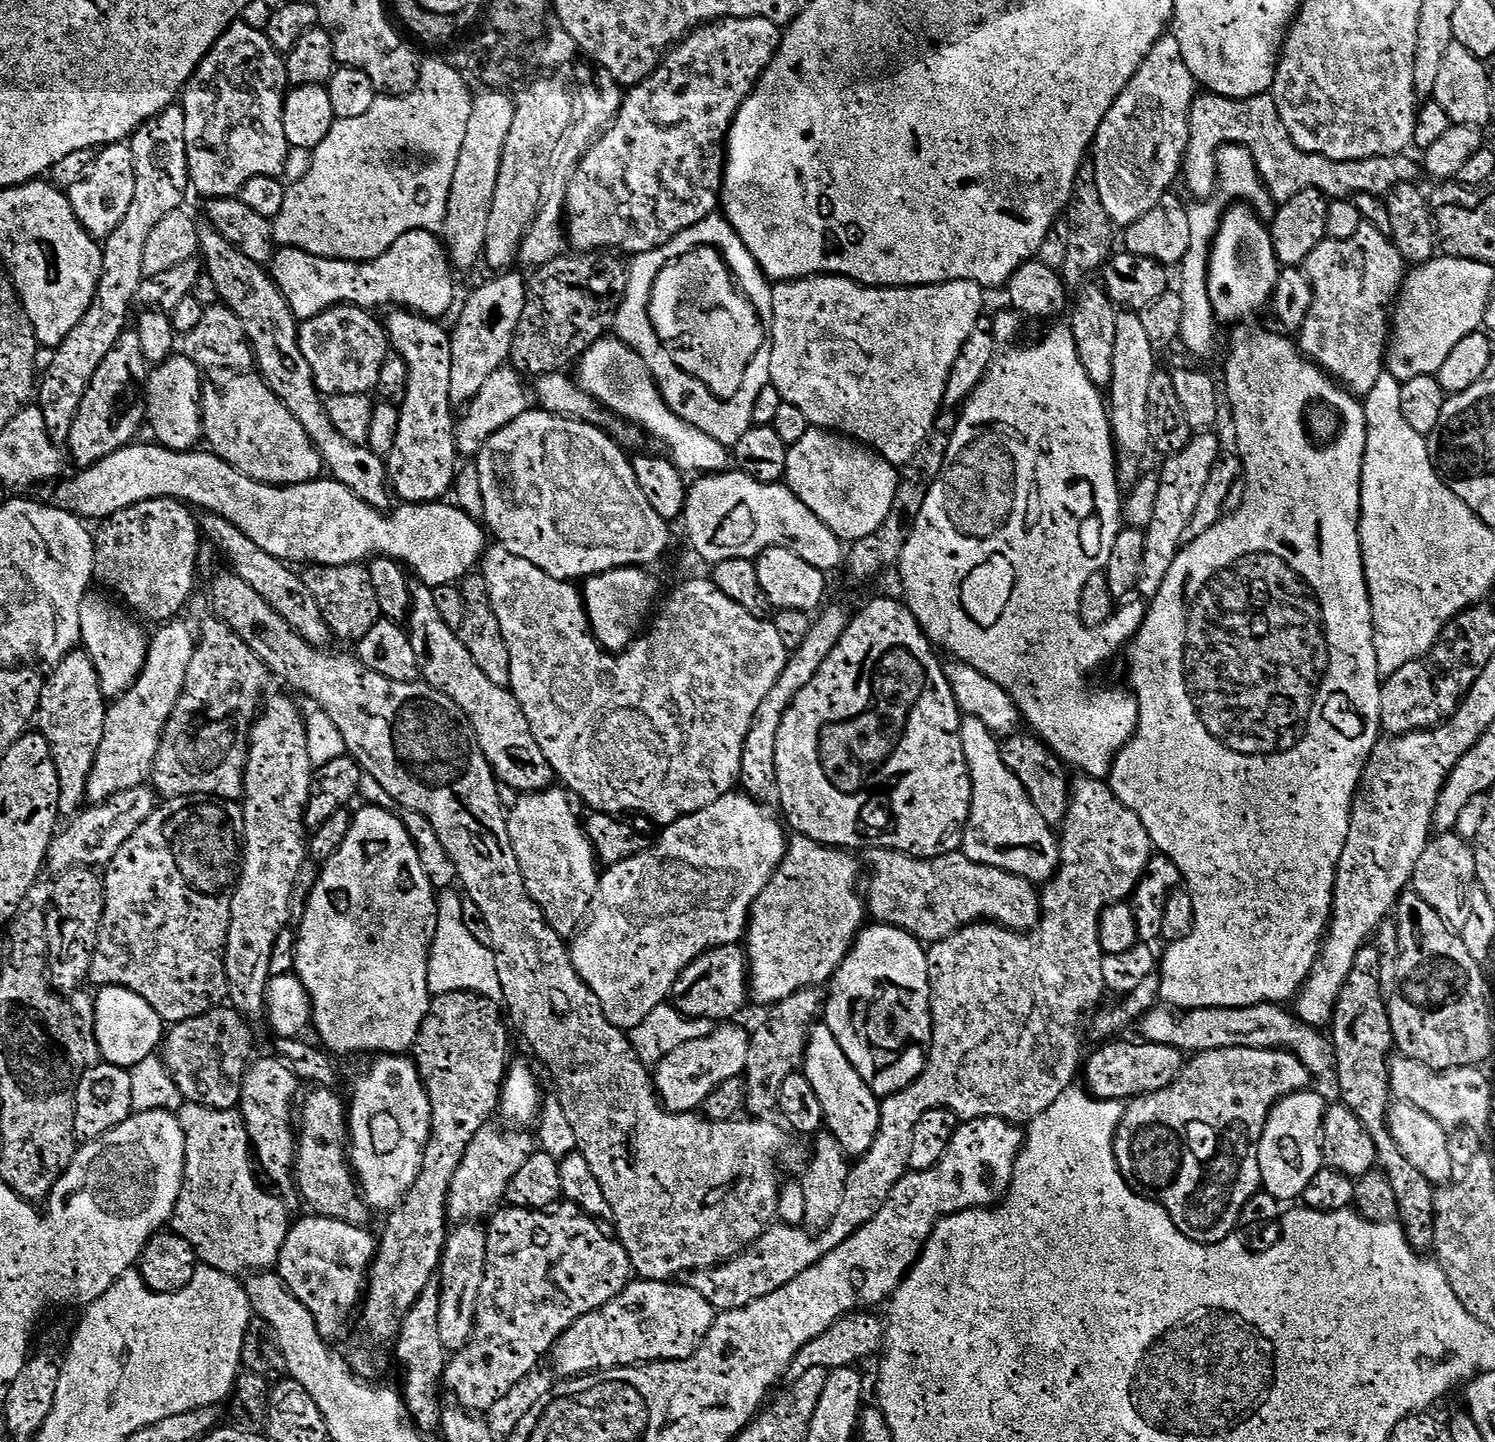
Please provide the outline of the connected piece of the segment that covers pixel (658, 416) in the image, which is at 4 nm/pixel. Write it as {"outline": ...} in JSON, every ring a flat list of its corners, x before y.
{"outline":[[617,338,600,339,579,358,578,366,580,369,574,373,574,379,580,389,592,397,601,409,609,408,614,415,645,428,654,439,661,440,672,451,670,459,681,473,720,474,729,467,729,449,668,408,643,358,623,341]]}

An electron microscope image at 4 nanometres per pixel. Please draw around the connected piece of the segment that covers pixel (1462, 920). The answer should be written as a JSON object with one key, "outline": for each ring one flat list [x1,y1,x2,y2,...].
{"outline":[[1439,833,1428,843,1421,858,1415,864,1415,874,1412,876,1412,890,1419,894,1448,927,1455,932,1461,932,1466,924,1471,922,1474,914,1466,898,1468,886,1475,881,1476,855,1469,841,1455,833]]}

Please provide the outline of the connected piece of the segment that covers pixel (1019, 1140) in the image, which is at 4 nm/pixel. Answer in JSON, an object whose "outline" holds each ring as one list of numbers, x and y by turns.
{"outline":[[988,1116,985,1120,970,1120,961,1123,956,1129,954,1138,950,1142,950,1146,946,1150,946,1154,942,1154,941,1162,946,1162,948,1156,956,1156,964,1162,964,1164,974,1164,980,1172,982,1178,988,1186,988,1196,990,1202,974,1202,974,1208,991,1209,993,1206,999,1205,1001,1201,1008,1195,1008,1187,1012,1187,1012,1179,1008,1176,1008,1168,1013,1171,1016,1168,1016,1159,1020,1157,1020,1149,1023,1148,1026,1136,1023,1131,1020,1132,1019,1127,1013,1126,1009,1121,1000,1120,997,1116]]}

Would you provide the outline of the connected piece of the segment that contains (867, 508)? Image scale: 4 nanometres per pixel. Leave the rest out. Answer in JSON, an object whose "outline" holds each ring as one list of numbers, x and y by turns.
{"outline":[[815,426,809,427,808,432,789,447,786,458,787,487,844,542,874,535,886,522,902,479,901,473,896,472,899,472,897,465,877,456,865,445]]}

